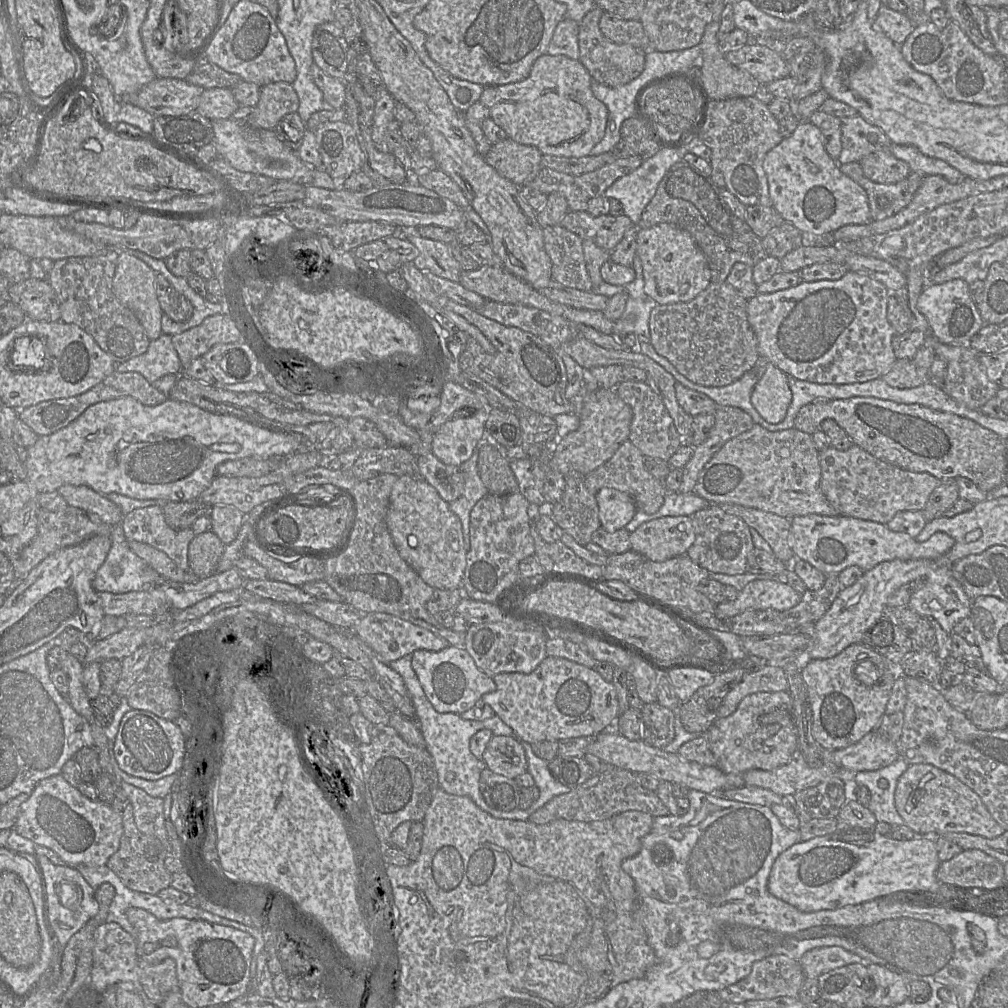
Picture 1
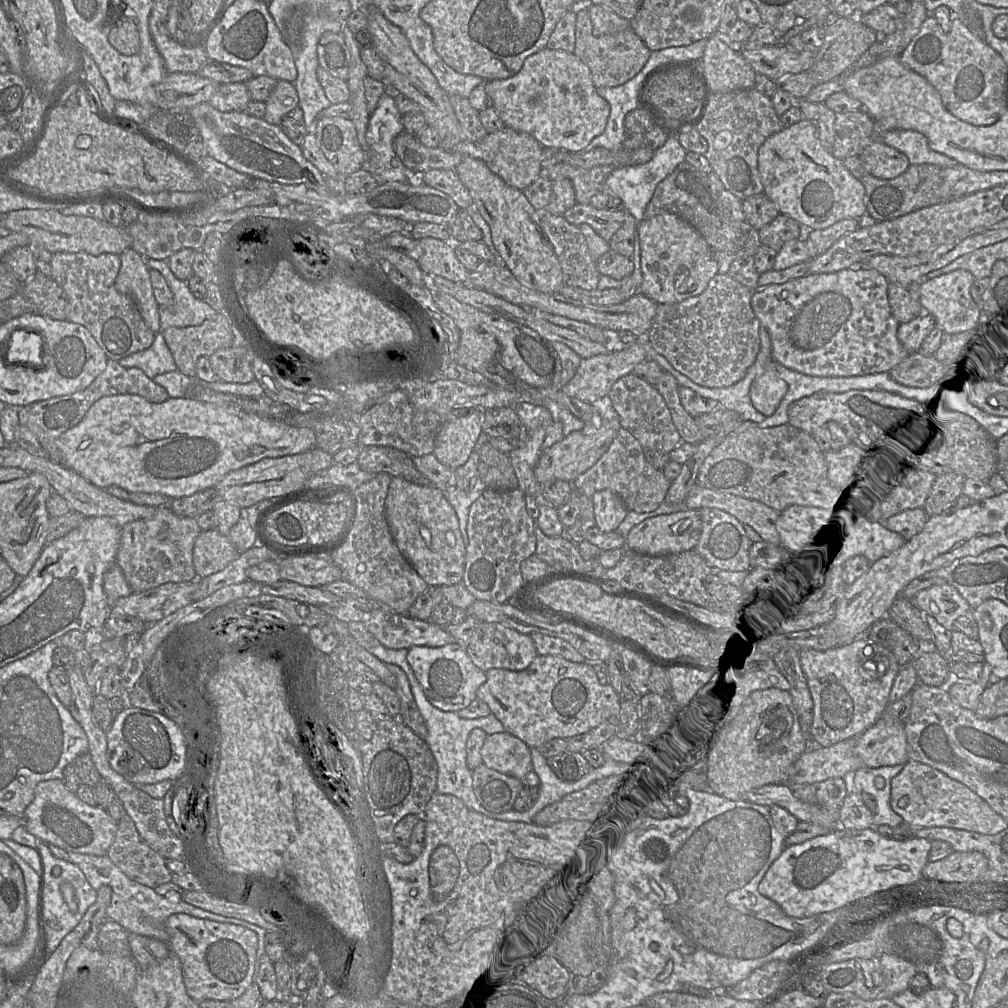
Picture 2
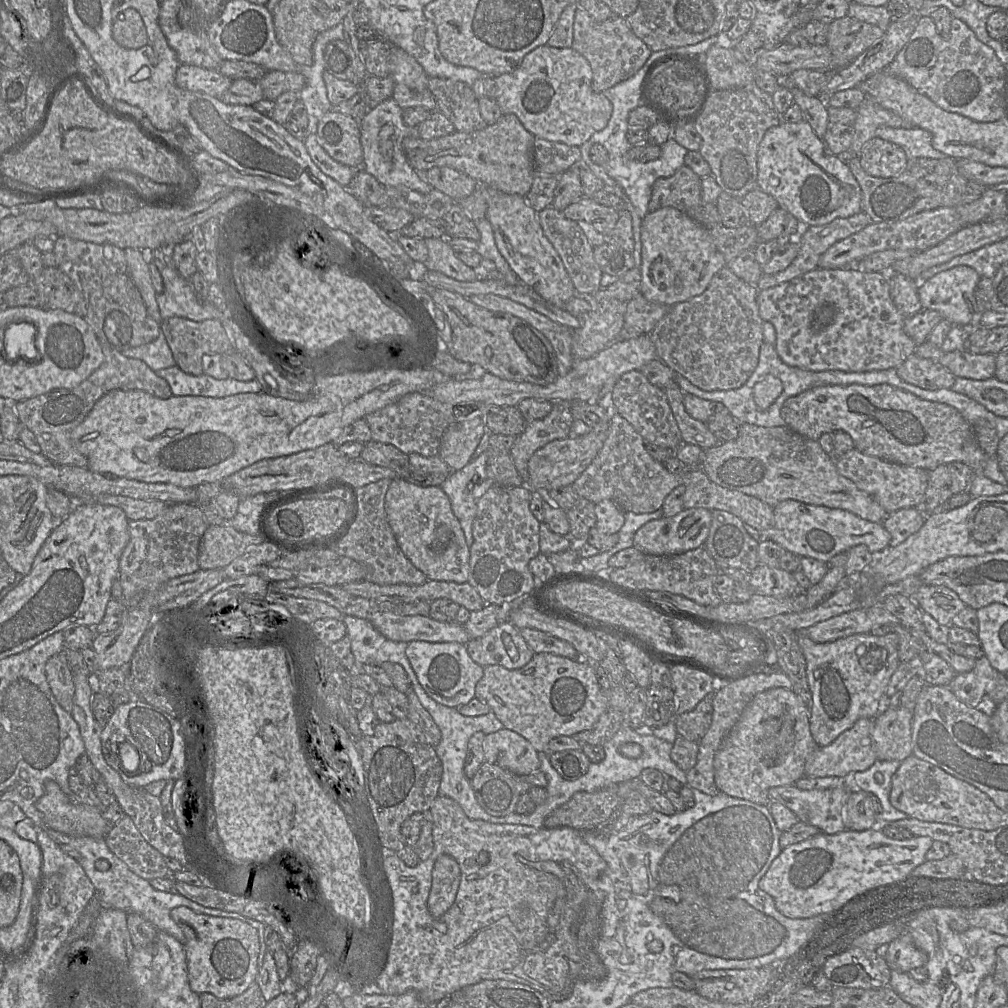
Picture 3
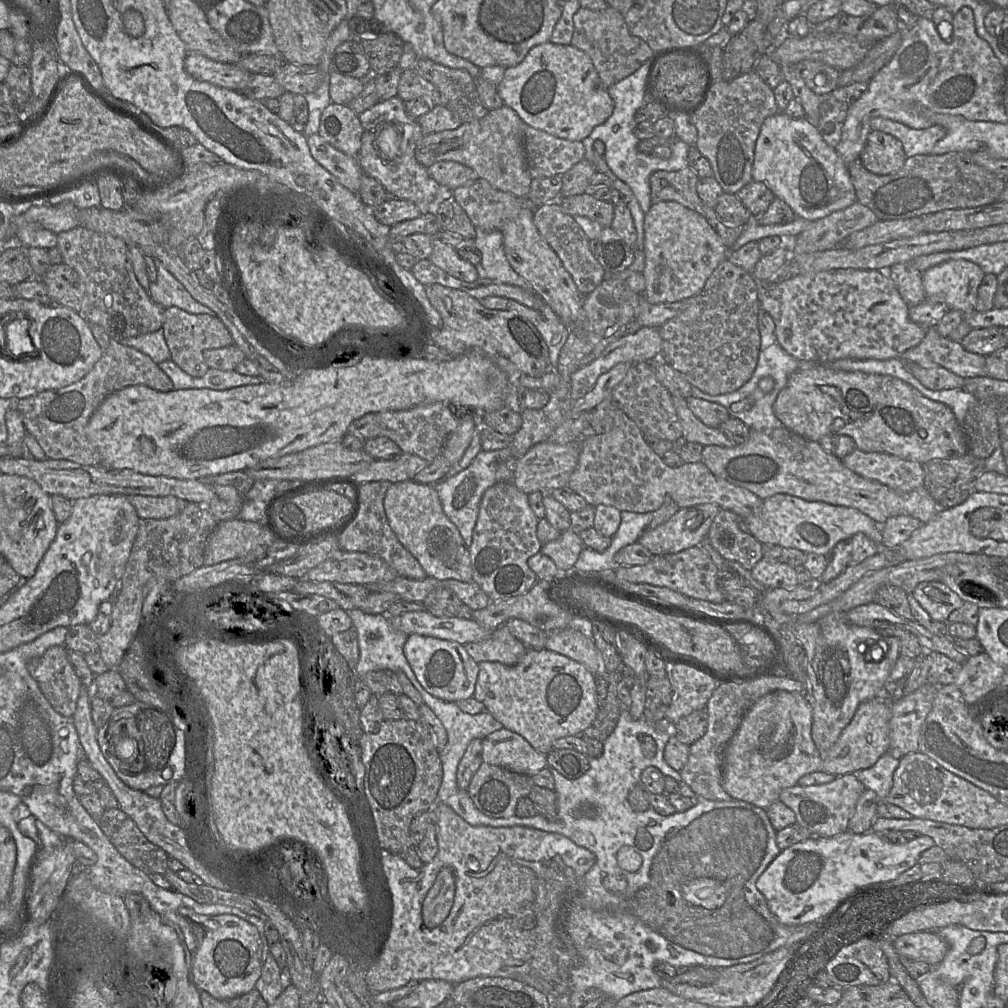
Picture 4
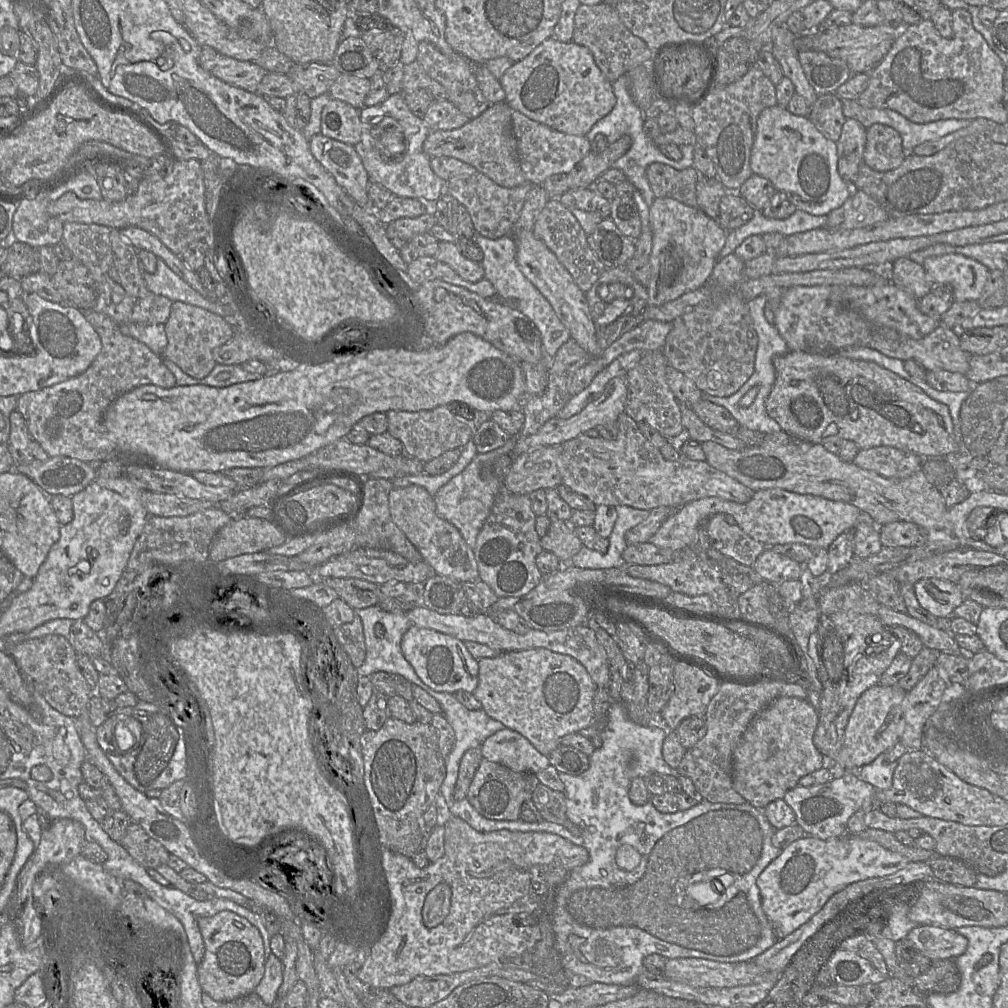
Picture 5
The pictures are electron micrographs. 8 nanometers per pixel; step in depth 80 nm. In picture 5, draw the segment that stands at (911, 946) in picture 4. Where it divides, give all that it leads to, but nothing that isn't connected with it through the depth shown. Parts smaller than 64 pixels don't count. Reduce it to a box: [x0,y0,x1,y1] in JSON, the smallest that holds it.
[907,926,968,961]

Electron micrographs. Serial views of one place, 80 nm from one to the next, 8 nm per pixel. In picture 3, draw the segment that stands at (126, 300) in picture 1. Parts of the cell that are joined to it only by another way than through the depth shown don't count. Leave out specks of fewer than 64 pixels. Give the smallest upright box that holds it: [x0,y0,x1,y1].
[124,248,161,323]

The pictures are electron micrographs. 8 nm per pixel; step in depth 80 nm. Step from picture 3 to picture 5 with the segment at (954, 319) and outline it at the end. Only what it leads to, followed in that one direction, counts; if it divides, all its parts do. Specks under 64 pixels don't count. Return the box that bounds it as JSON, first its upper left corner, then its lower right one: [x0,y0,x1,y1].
[923,253,990,302]

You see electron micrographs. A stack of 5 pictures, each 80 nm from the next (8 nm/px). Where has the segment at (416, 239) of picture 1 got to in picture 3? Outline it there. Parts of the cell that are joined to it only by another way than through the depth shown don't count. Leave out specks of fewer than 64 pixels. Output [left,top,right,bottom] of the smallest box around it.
[421,238,480,282]

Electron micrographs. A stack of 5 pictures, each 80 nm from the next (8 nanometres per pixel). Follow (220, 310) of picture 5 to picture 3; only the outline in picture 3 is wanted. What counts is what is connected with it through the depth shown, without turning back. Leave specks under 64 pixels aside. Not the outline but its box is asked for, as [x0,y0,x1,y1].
[141,249,213,321]

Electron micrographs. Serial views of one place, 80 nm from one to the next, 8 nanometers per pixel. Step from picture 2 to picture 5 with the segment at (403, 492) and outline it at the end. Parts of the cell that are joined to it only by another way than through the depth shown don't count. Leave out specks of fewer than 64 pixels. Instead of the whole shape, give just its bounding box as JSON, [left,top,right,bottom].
[389,485,480,583]

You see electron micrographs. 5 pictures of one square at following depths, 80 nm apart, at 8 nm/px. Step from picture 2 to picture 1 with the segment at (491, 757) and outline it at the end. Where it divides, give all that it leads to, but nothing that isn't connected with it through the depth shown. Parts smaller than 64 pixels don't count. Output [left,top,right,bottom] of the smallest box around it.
[482,735,527,779]

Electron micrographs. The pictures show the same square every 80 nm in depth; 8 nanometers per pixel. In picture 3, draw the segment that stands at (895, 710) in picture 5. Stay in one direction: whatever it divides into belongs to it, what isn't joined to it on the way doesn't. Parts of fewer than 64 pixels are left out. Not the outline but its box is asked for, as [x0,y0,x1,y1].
[805,718,877,778]

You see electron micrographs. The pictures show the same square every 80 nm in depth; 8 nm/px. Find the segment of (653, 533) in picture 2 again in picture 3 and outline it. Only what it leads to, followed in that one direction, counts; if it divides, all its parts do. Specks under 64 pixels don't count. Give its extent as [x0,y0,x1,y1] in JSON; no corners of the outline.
[633,508,712,556]

